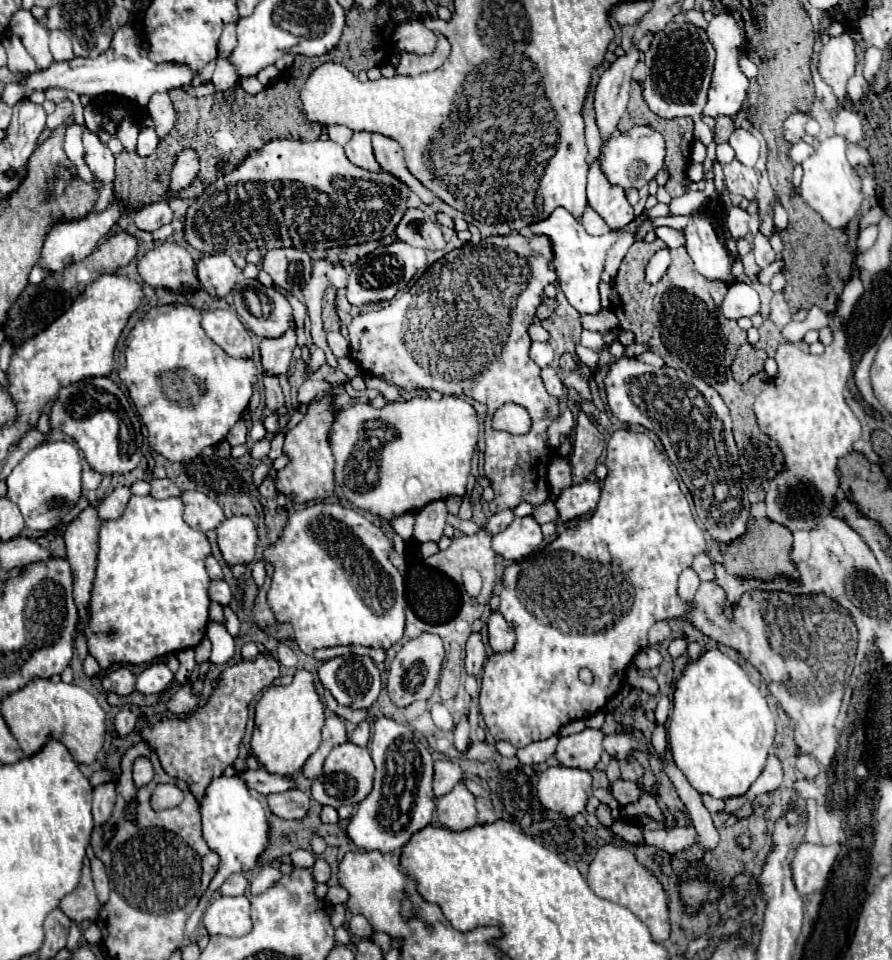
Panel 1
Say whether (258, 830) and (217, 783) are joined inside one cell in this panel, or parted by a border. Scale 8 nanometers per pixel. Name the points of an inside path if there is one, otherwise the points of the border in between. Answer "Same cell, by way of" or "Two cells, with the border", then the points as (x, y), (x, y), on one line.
Same cell, by way of (237, 813)

